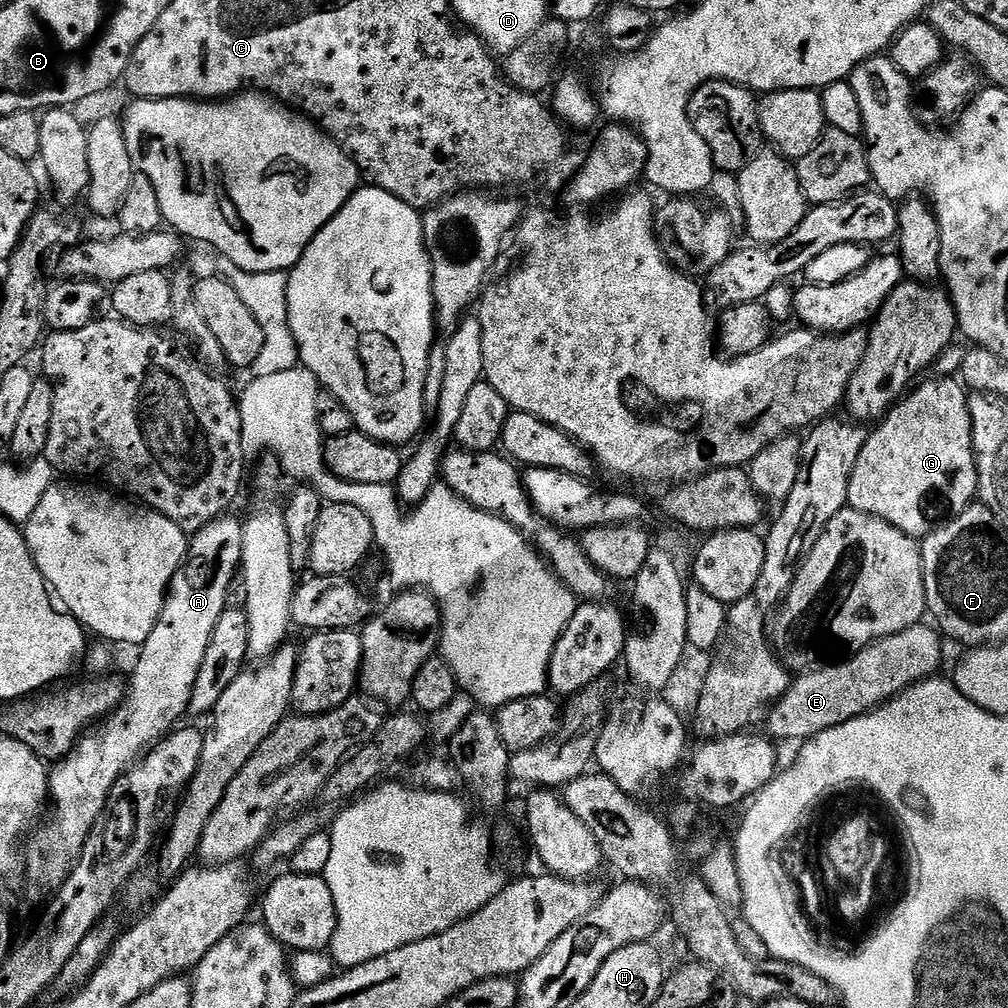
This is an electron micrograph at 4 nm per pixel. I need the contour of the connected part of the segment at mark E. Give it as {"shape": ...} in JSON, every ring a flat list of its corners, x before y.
{"shape":[[924,622,915,624,898,634,876,640,839,662,799,673,786,694,767,713,767,735,777,741,809,740,828,728,865,716,914,684,933,679,944,660,945,641,935,627,926,625]]}

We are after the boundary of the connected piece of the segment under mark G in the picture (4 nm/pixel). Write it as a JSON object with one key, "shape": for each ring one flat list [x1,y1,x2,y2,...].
{"shape":[[931,379,921,388,913,387,869,431,868,440,862,446,862,454,858,454,858,462,854,466,848,487,847,507,882,518,907,536,917,538,929,536,937,526,951,520,953,516,961,516,968,505,977,499,980,490,976,451,972,445,969,393,959,379]]}

